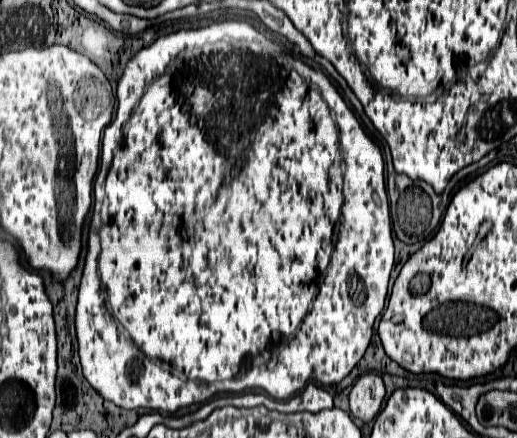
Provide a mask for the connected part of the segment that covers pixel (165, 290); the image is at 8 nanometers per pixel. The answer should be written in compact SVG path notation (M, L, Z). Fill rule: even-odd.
M227 20L223 23L213 23L203 29L179 31L167 37L159 37L151 47L141 49L127 63L123 77L119 79L117 111L111 125L107 125L103 133L101 163L93 185L95 203L89 223L87 259L79 287L75 325L85 379L91 383L93 389L97 389L97 393L101 393L105 399L113 401L123 409L145 407L153 411L173 413L179 407L203 403L219 391L245 389L263 389L275 399L289 399L293 393L301 391L311 381L321 385L333 385L345 379L351 373L351 369L359 363L371 341L373 323L383 311L387 285L393 269L390 206L383 181L381 151L365 135L351 109L345 105L337 89L323 73L313 71L301 61L295 61L291 55L285 55L279 47L271 47L271 43L273 41L267 41L265 35L259 33L246 20ZM299 189L301 193L305 193L305 197L295 195ZM99 241L103 249L101 253ZM108 301L111 303L111 311L107 309Z

